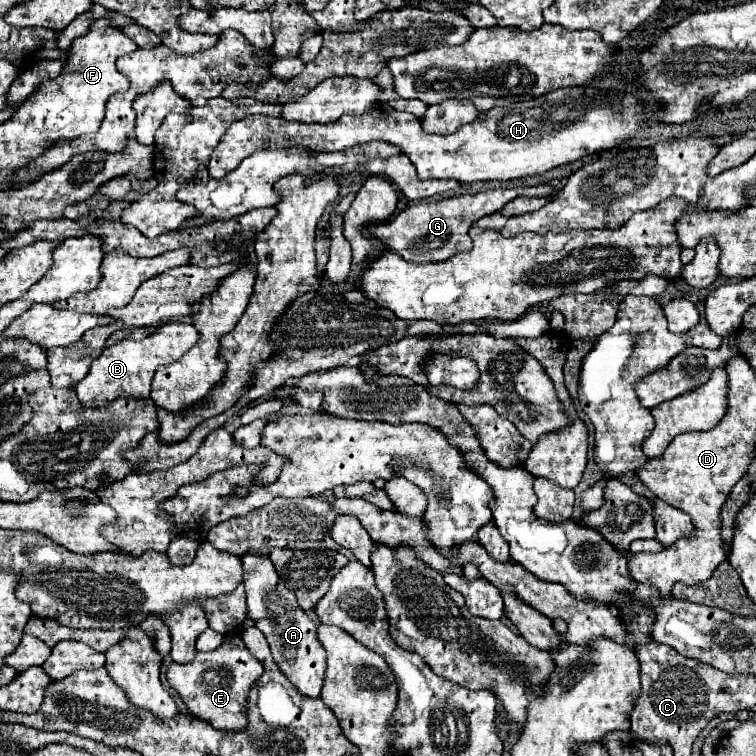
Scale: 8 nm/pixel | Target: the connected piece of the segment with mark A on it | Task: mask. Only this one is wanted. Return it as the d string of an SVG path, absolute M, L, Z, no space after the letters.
M246 553L242 557L242 565L248 617L252 617L256 627L266 635L274 661L278 663L282 673L292 681L292 685L308 697L318 697L326 671L326 649L318 641L316 623L298 607L296 595L288 591L286 585L280 581L278 573L274 573L276 569L268 557Z

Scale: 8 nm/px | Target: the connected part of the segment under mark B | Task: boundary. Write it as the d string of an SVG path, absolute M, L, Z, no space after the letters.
M174 321L162 325L154 335L148 335L142 341L124 339L112 347L106 347L102 355L94 359L88 375L74 387L80 403L82 405L94 403L94 407L100 407L100 403L106 405L118 397L136 397L136 399L150 397L150 373L154 373L154 369L160 365L168 365L180 359L190 347L196 345L198 337L200 335L194 325Z

